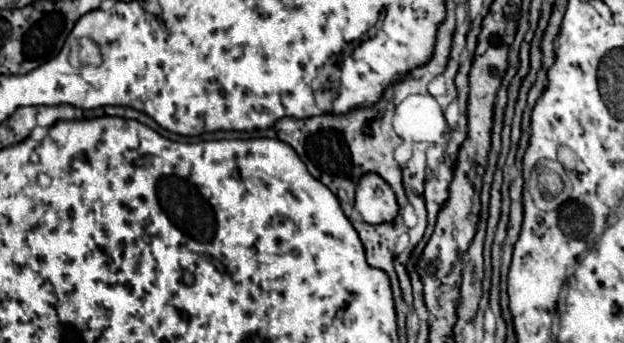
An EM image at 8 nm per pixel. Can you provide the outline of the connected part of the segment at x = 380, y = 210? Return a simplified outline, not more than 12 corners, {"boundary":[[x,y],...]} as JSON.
{"boundary":[[366,174],[356,208],[368,224],[388,224],[398,216],[392,188]]}

